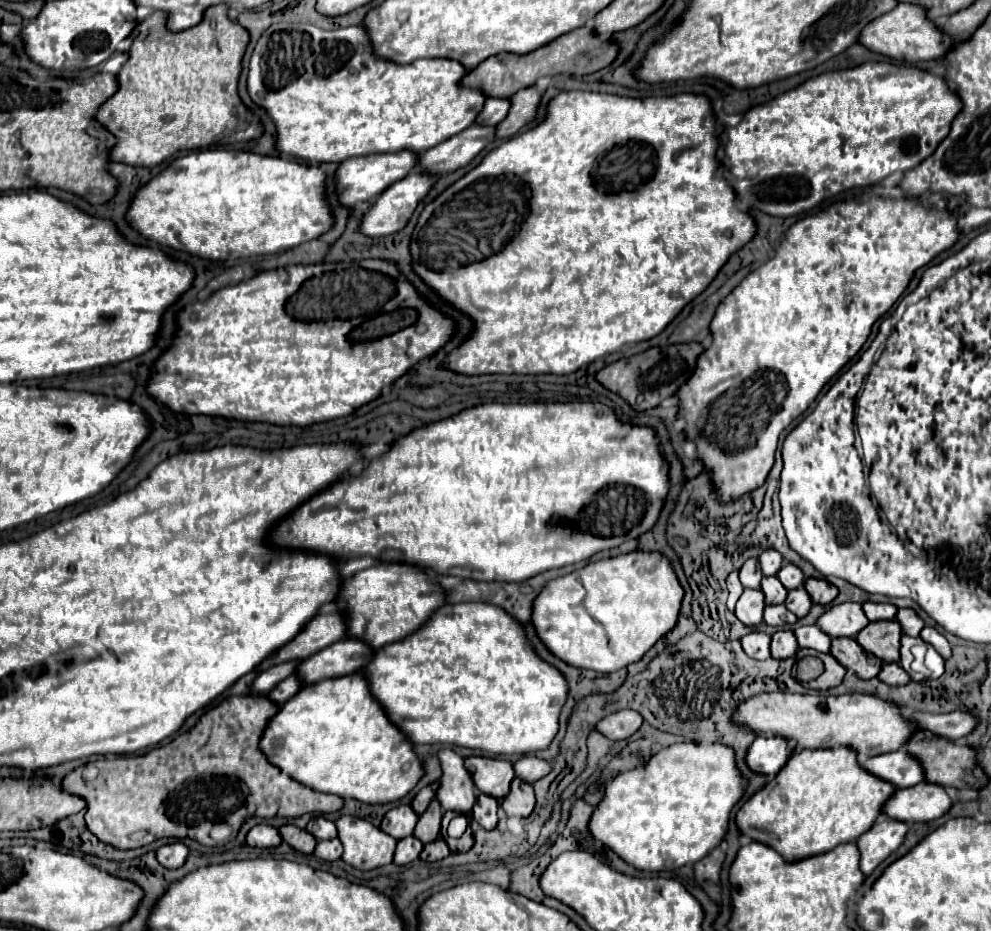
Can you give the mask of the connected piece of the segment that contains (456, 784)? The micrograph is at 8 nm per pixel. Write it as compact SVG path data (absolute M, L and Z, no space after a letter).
M442 749L438 757L444 771L438 789L438 801L442 809L470 815L472 807L476 805L478 791L470 773L464 767L464 759L452 749Z

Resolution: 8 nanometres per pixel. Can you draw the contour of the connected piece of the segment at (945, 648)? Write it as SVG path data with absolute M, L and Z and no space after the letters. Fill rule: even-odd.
M924 627L922 633L920 633L920 637L922 637L924 641L928 641L930 645L934 645L934 649L936 649L944 659L950 659L950 657L952 657L952 647L950 647L950 643L948 643L946 637L944 637L942 633L938 633L934 627Z

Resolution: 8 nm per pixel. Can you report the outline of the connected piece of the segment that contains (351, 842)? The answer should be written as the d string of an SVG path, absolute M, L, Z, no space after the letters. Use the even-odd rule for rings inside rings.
M342 815L336 821L336 827L338 839L344 845L342 859L352 867L370 871L392 863L396 839L384 833L382 829L350 815Z

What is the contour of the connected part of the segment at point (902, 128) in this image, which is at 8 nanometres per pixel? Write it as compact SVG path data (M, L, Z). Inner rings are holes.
M870 61L870 63L862 63L854 69L830 71L830 73L822 73L814 79L808 79L806 83L798 85L796 89L778 95L774 101L752 107L748 113L744 113L740 125L724 127L724 137L728 137L728 139L724 141L722 167L728 171L728 177L736 189L736 197L738 197L740 207L742 207L742 203L746 203L750 209L760 209L760 211L766 211L766 213L776 215L776 217L790 217L790 215L798 215L798 213L804 213L808 209L814 209L822 199L830 199L830 197L834 197L846 189L868 187L868 185L880 183L882 179L886 179L888 175L892 175L896 171L904 173L904 171L914 169L918 163L922 163L926 157L930 157L936 151L936 147L948 137L952 119L960 113L960 109L962 109L962 101L960 101L958 93L954 93L950 87L946 87L946 81L942 77L928 73L928 71L922 71L914 65Z

